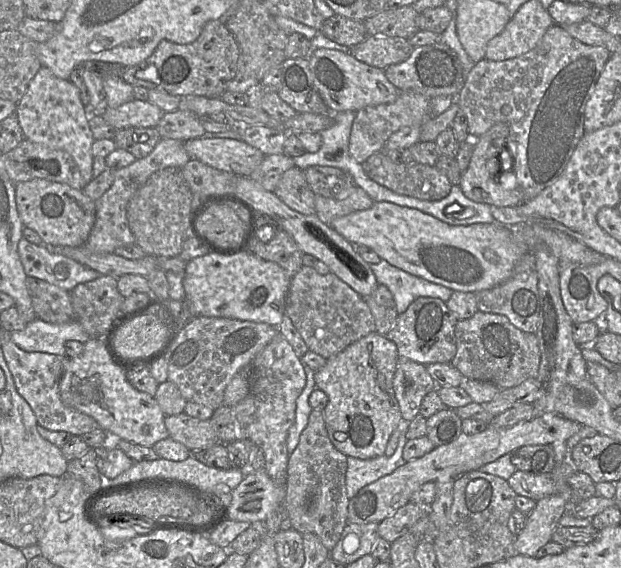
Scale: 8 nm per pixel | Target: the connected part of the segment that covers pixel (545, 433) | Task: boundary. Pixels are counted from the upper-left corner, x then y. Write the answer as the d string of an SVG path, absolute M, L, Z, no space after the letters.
M553 412L536 416L529 421L519 422L509 428L488 426L481 433L473 435L462 433L456 440L435 447L422 457L407 461L392 473L362 487L349 500L347 523L379 523L410 502L413 493L424 483L454 480L467 472L480 470L482 466L505 454L511 454L522 446L550 444L554 449L556 467L556 464L561 464L564 459L567 440L578 433L582 427L578 422Z

